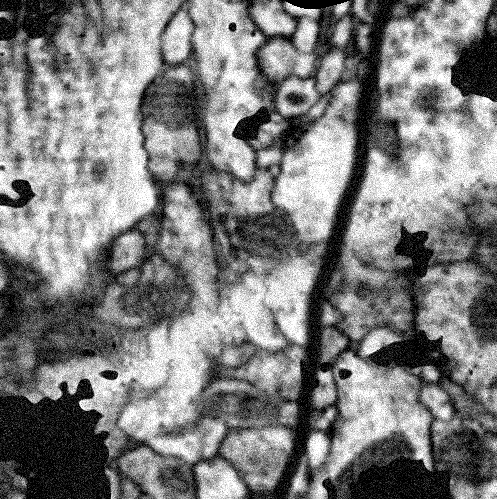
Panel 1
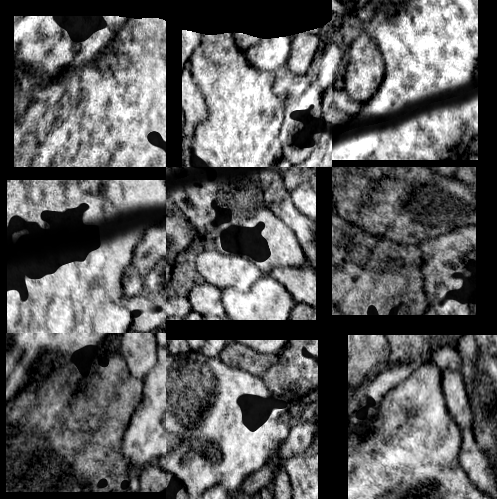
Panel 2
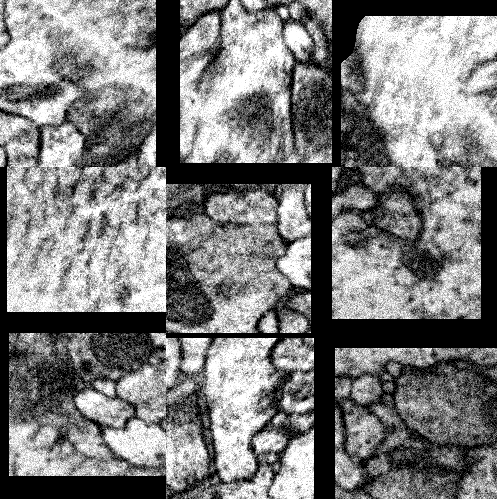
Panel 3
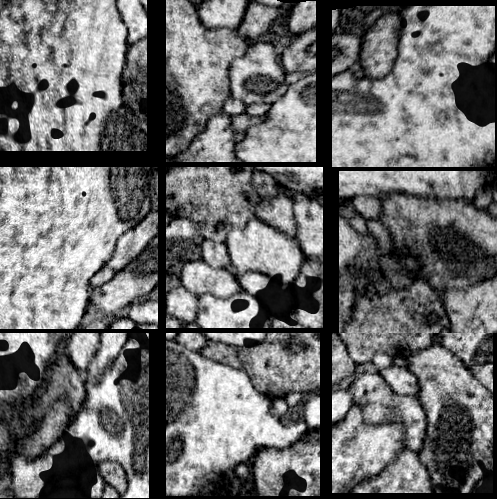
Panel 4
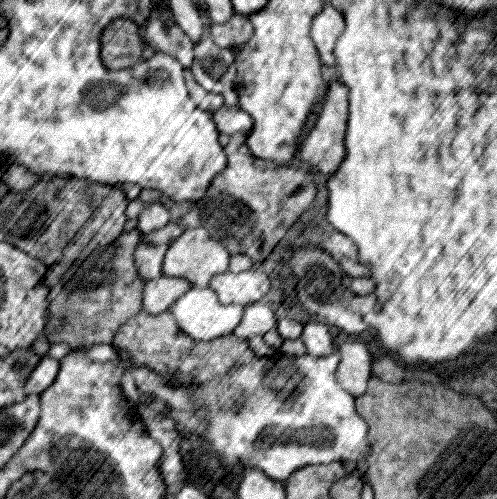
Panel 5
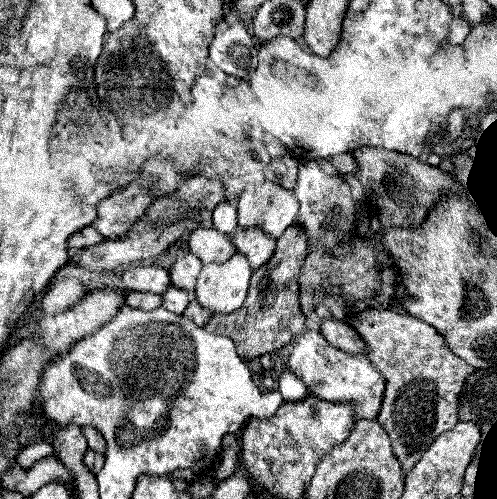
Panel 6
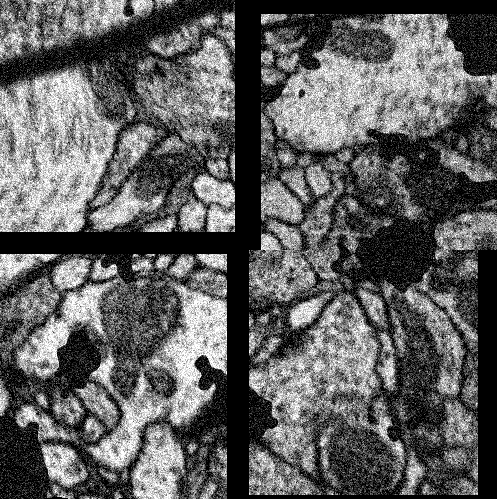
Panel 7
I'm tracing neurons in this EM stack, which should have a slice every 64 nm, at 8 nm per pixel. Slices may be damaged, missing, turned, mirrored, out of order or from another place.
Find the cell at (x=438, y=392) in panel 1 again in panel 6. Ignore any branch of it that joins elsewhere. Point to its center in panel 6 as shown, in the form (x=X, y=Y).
(x=339, y=334)

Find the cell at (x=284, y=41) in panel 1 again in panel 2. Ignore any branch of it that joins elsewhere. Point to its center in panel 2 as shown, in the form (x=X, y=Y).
(x=284, y=84)

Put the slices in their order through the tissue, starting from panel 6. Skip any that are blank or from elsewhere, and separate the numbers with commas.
6, 4, 7, 2, 5, 3, 1

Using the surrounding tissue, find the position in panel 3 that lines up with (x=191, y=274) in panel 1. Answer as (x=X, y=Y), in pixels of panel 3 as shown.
(x=36, y=381)

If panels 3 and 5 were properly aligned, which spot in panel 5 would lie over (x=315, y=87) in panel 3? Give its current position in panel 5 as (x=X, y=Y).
(x=8, y=416)

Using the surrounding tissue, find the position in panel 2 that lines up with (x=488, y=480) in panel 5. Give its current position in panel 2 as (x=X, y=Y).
(x=13, y=477)

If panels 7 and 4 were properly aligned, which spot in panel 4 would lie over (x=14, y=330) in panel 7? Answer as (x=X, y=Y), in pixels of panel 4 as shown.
(x=53, y=428)

